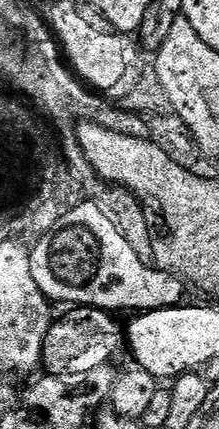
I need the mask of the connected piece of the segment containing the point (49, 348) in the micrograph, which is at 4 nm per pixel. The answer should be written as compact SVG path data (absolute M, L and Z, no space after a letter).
M73 306L62 320L54 319L50 326L46 340L43 342L41 363L48 375L69 376L86 373L87 370L94 370L96 367L108 365L116 354L117 347L123 344L123 328L116 324L114 317L106 312L104 308L87 308L84 306Z

